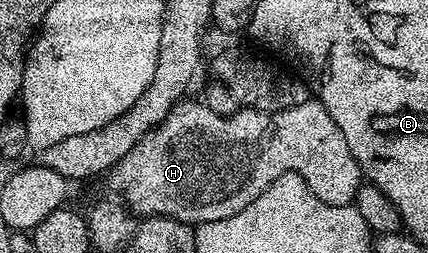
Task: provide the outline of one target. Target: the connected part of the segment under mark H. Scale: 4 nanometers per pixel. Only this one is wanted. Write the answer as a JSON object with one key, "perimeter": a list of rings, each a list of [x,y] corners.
{"perimeter":[[[314,98],[302,100],[280,112],[258,112],[255,108],[240,107],[231,116],[217,114],[202,102],[180,102],[159,127],[141,138],[141,142],[121,158],[109,179],[115,183],[117,191],[127,195],[126,203],[132,213],[143,218],[168,216],[192,226],[217,222],[237,214],[237,210],[245,210],[253,198],[286,172],[295,172],[305,178],[309,190],[329,206],[352,203],[365,177],[349,150],[349,142],[345,142],[345,134],[337,130],[337,122],[329,118],[329,110],[325,110],[323,104]]]}

